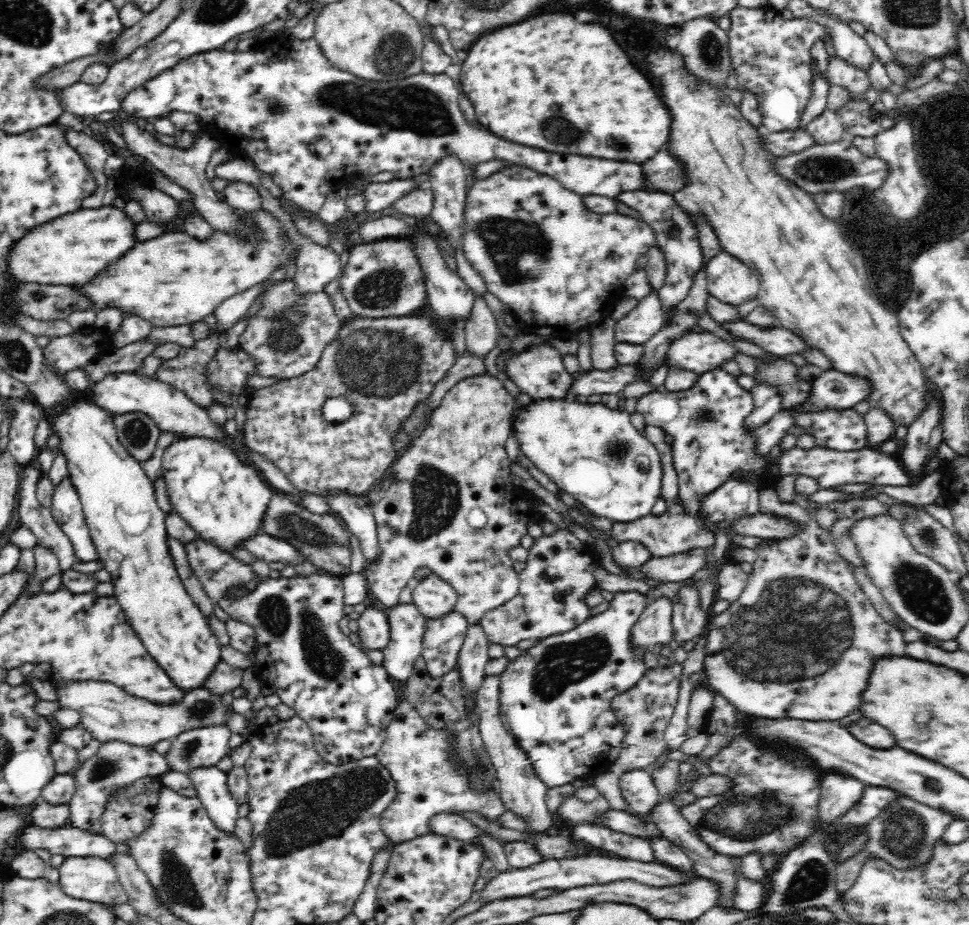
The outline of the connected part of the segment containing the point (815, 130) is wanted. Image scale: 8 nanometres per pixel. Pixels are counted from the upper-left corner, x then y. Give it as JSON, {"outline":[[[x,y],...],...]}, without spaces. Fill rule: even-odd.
{"outline":[[[828,109],[822,111],[818,118],[814,118],[810,124],[807,124],[806,129],[816,141],[816,145],[841,142],[848,135],[839,114]]]}

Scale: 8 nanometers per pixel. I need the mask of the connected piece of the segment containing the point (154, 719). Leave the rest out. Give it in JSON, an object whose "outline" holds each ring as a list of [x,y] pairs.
{"outline":[[[54,678],[50,681],[58,694],[57,701],[60,705],[77,710],[81,718],[80,724],[100,743],[120,740],[141,748],[154,748],[160,740],[172,739],[186,731],[226,725],[227,715],[233,712],[232,706],[226,706],[221,696],[206,688],[186,692],[180,704],[164,705],[131,696],[110,682],[92,680],[58,685]]]}

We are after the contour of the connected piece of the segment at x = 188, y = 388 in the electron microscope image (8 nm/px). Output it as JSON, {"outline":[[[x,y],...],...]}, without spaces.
{"outline":[[[213,332],[191,347],[182,346],[176,357],[161,363],[155,378],[184,392],[190,400],[208,410],[214,400],[205,370],[219,349],[218,343],[219,333]]]}

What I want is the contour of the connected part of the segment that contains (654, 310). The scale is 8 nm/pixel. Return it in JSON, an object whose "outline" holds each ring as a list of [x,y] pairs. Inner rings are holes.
{"outline":[[[656,291],[641,298],[634,310],[614,327],[616,342],[643,345],[664,324],[663,308]]]}

